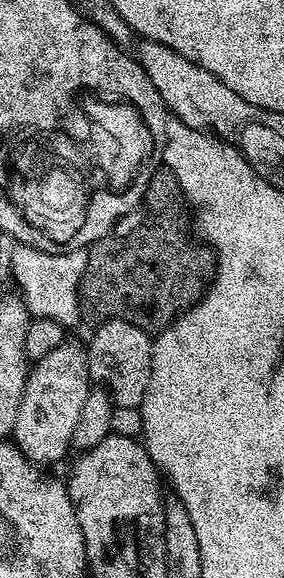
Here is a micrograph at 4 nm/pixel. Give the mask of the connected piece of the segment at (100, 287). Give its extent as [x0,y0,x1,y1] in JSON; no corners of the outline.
[79,170,217,334]

